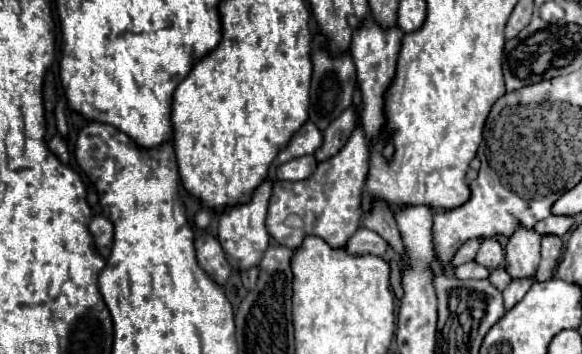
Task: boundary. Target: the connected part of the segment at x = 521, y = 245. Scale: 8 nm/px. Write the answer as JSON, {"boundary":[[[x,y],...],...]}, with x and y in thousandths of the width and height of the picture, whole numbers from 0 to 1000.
{"boundary":[[[890,636],[869,686],[869,766],[880,788],[918,777],[928,743],[928,664],[918,647]]]}

